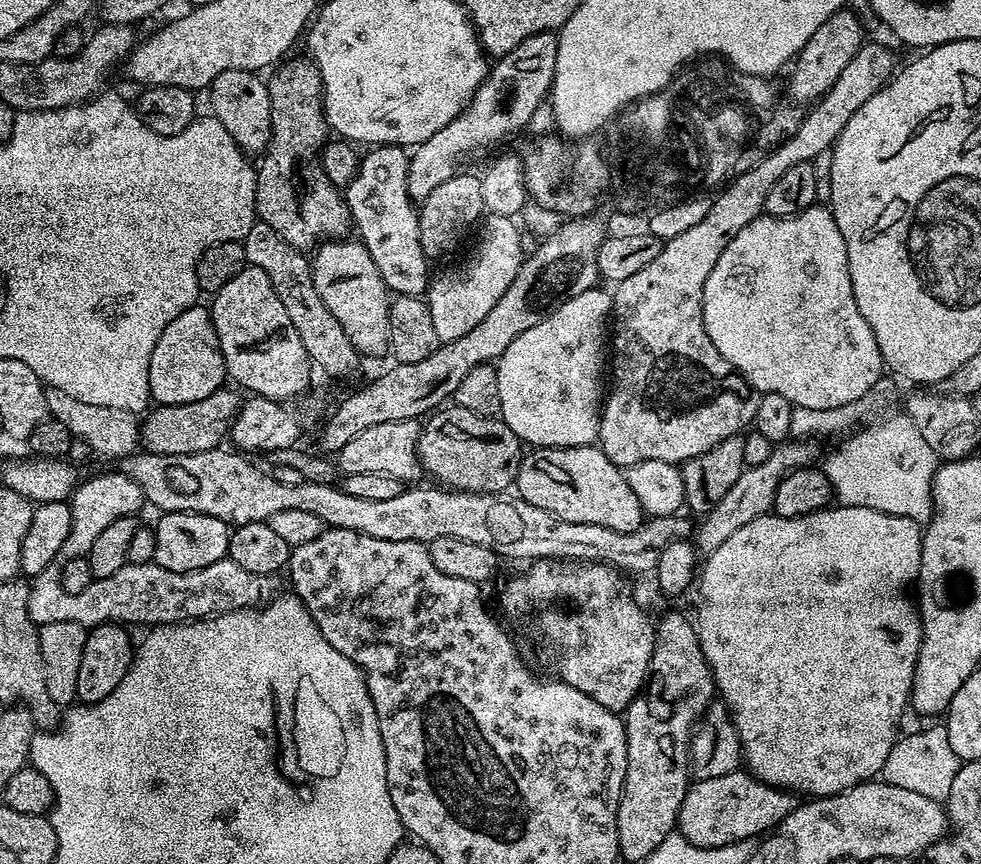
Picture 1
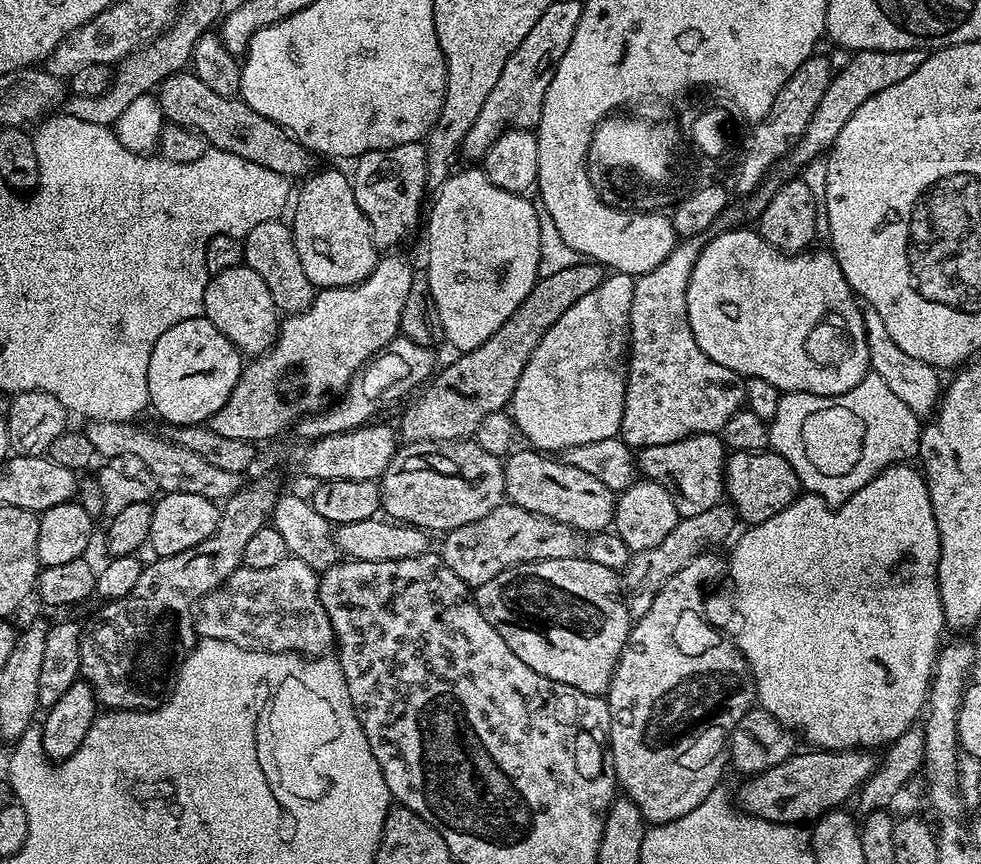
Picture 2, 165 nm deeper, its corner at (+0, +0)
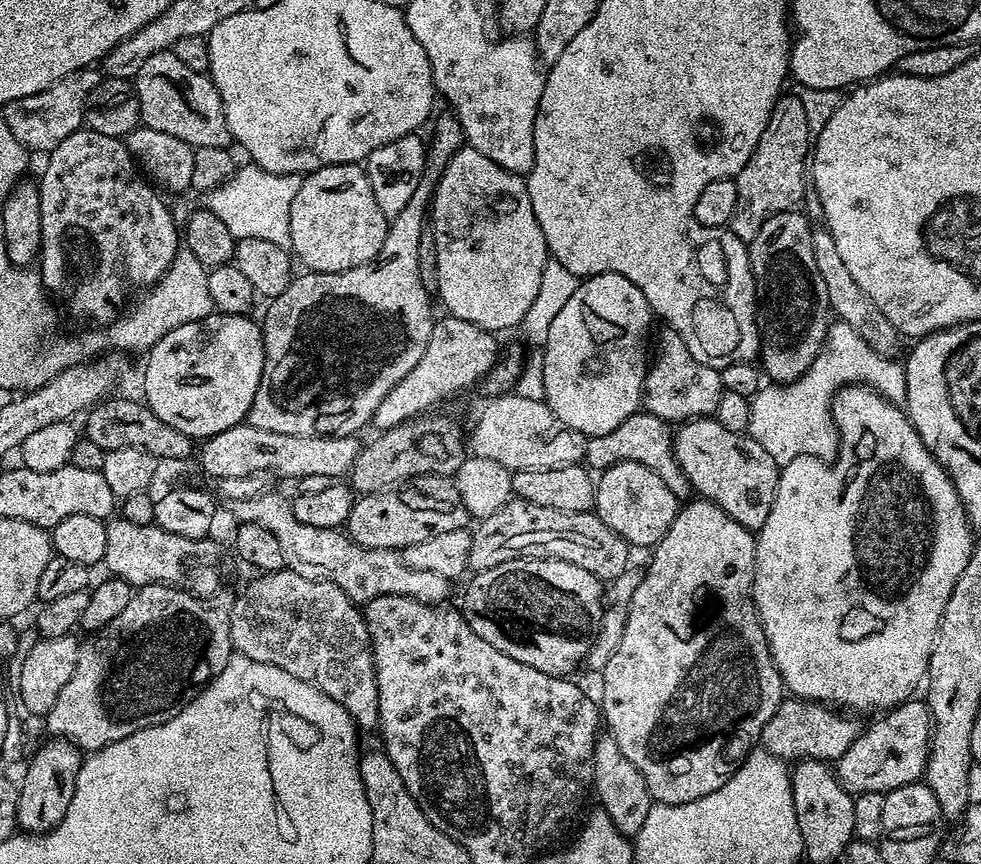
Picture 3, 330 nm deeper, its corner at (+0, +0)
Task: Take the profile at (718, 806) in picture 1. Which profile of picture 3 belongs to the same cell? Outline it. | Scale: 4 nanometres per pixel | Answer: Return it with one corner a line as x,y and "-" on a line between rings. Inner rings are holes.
909,698
903,704
889,708
872,725
861,731
859,738
842,754
842,758
835,761
834,771
840,785
853,794
862,792
885,793
898,786
917,783
923,777
924,767
928,761
928,743
932,740
932,716
928,712
928,705
923,699

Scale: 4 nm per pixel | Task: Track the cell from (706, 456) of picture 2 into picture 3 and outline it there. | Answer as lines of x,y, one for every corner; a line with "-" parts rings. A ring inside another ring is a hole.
637,410
614,430
610,430
610,434
587,437
584,441
583,463
593,473
599,474
618,462
642,462
642,466
654,470
654,474
658,474
658,478
662,478
662,482
666,482
666,486
670,486
670,490
674,490
676,497
688,498
693,495
692,483
682,472
682,466
678,464
676,451
672,448
673,439
674,432
669,421
649,412

